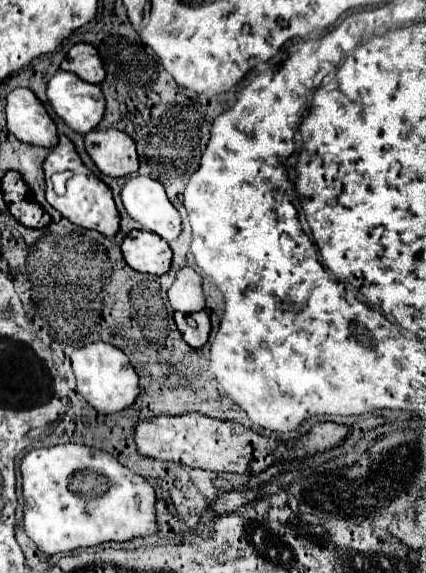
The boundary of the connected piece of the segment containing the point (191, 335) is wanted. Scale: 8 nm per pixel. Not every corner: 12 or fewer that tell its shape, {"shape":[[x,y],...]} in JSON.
{"shape":[[205,310],[175,312],[183,340],[201,348],[209,338],[211,322]]}

